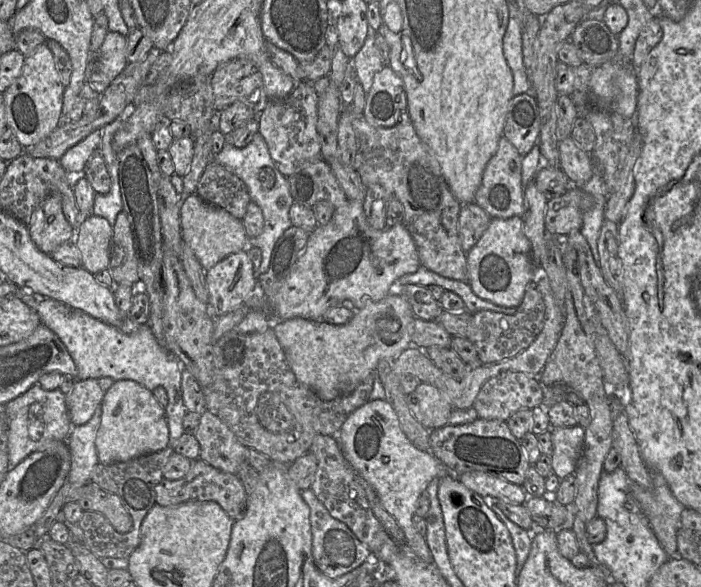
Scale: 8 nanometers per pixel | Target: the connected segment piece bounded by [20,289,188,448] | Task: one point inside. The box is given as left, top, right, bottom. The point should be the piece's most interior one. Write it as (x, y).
(98, 349)

